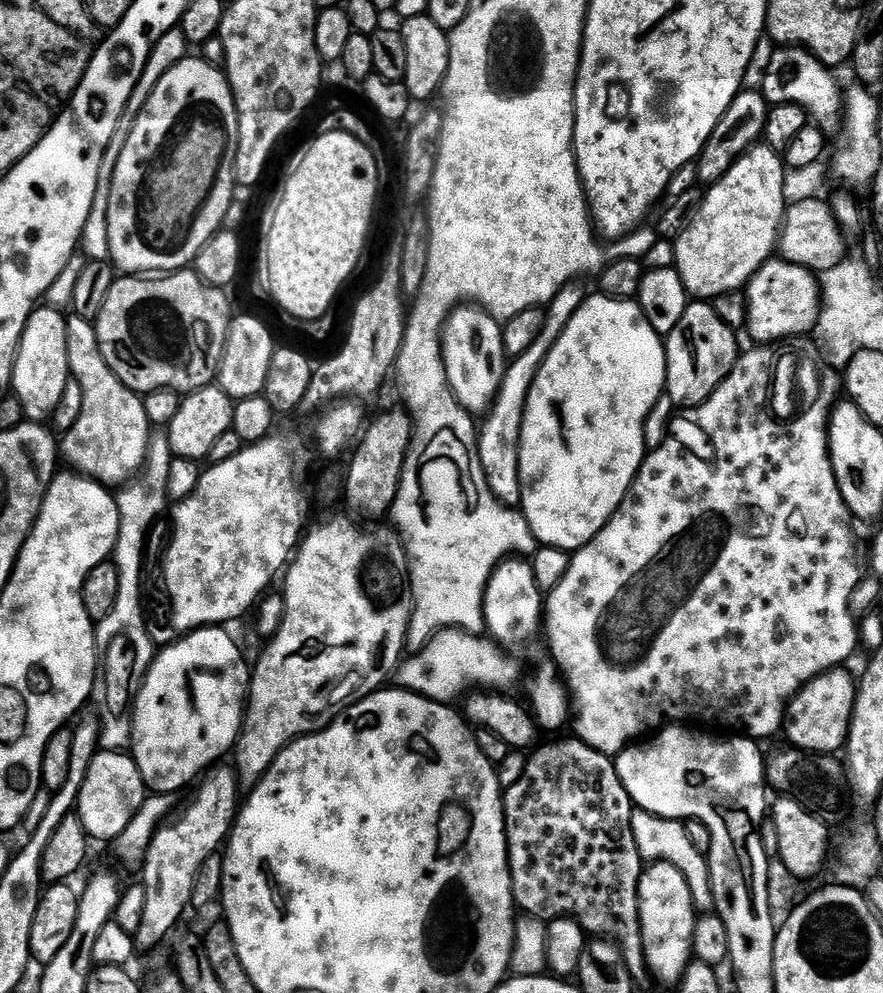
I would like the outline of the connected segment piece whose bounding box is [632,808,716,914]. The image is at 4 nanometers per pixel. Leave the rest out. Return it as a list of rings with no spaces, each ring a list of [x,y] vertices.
[[[636,808],[632,814],[632,829],[634,830],[634,842],[638,842],[640,859],[644,862],[663,862],[674,866],[686,878],[686,882],[692,891],[692,900],[701,913],[708,914],[715,909],[714,890],[712,889],[712,879],[708,869],[707,855],[698,845],[692,841],[692,836],[688,833],[689,825],[683,820],[671,820],[655,816],[645,810]]]

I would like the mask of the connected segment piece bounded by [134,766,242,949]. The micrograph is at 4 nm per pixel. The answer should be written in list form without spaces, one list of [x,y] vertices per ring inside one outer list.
[[[213,766],[195,785],[192,801],[177,818],[176,824],[165,823],[157,828],[144,855],[142,883],[146,890],[146,911],[142,914],[142,926],[134,939],[141,949],[156,948],[175,933],[180,920],[189,911],[194,894],[194,882],[200,867],[227,841],[238,809],[242,804],[242,785],[235,767]]]

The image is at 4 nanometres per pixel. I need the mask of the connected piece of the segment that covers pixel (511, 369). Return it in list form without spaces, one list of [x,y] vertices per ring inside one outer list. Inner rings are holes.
[[[569,286],[562,289],[546,305],[542,334],[538,334],[538,338],[534,338],[531,346],[505,367],[502,386],[496,392],[496,400],[483,417],[484,424],[482,420],[478,428],[478,454],[482,462],[482,470],[486,474],[486,482],[492,493],[510,508],[519,509],[522,498],[520,435],[522,434],[522,422],[530,386],[534,386],[534,378],[538,374],[542,362],[546,362],[546,354],[550,354],[550,350],[554,350],[554,342],[558,342],[558,338],[562,338],[562,330],[566,330],[566,326],[570,326],[570,318],[574,318],[574,314],[578,314],[578,310],[584,305],[586,292],[576,287]]]

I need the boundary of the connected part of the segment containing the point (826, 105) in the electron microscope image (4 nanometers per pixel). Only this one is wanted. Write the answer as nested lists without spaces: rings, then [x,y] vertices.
[[[780,46],[775,49],[776,53],[768,60],[768,69],[764,72],[764,85],[762,91],[769,105],[797,104],[808,111],[809,117],[814,121],[817,128],[825,133],[835,133],[842,124],[842,88],[836,85],[836,80],[828,65],[823,64],[816,56],[812,55],[807,48],[789,48]]]

